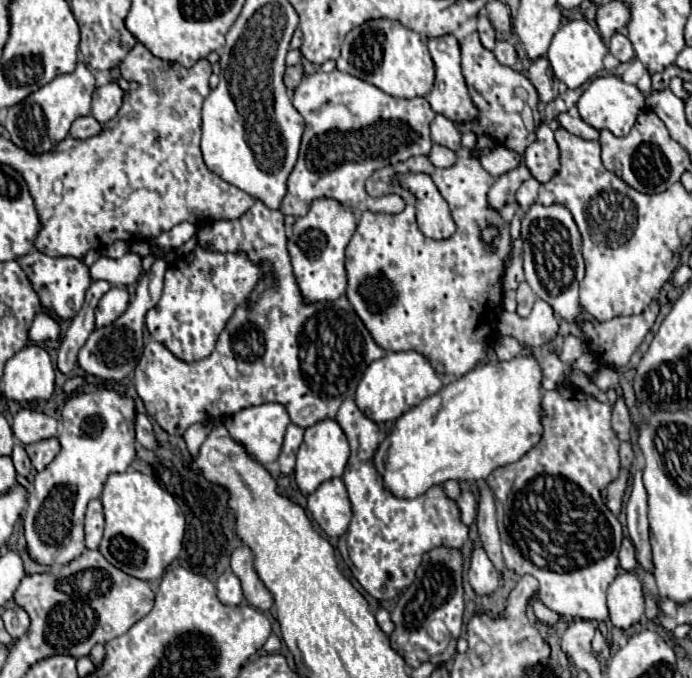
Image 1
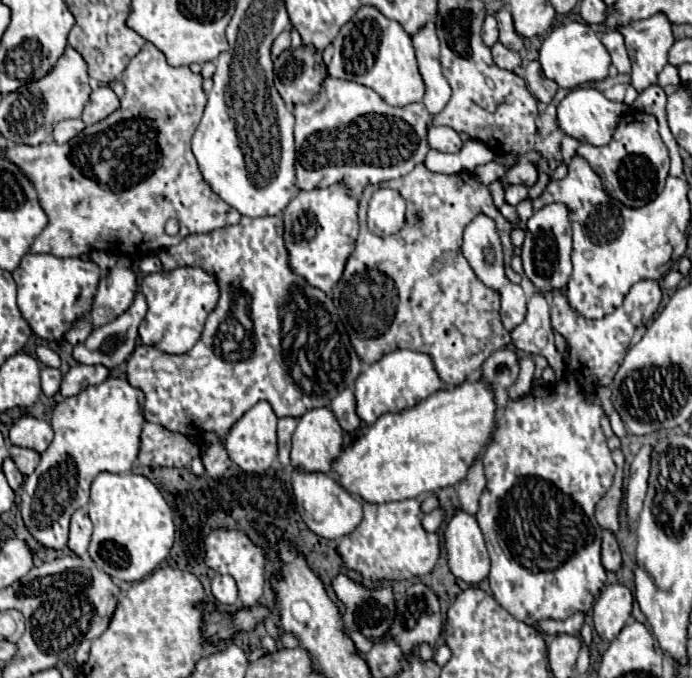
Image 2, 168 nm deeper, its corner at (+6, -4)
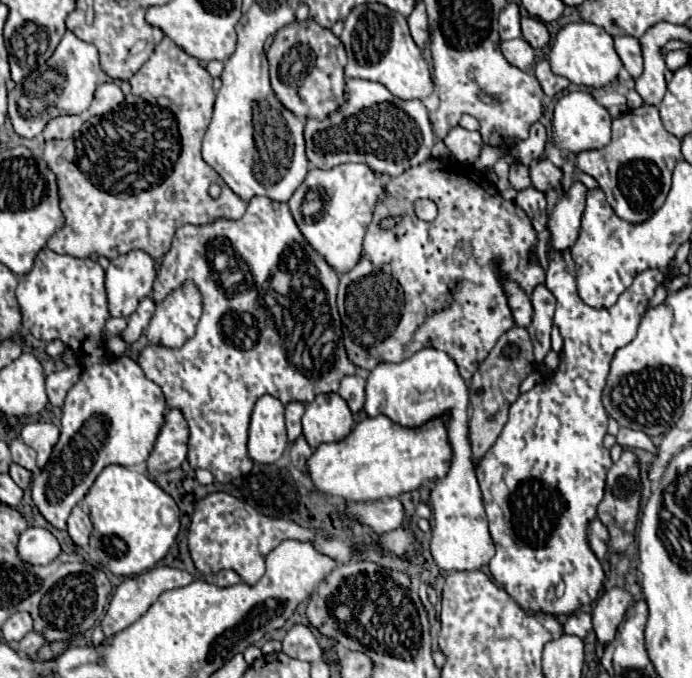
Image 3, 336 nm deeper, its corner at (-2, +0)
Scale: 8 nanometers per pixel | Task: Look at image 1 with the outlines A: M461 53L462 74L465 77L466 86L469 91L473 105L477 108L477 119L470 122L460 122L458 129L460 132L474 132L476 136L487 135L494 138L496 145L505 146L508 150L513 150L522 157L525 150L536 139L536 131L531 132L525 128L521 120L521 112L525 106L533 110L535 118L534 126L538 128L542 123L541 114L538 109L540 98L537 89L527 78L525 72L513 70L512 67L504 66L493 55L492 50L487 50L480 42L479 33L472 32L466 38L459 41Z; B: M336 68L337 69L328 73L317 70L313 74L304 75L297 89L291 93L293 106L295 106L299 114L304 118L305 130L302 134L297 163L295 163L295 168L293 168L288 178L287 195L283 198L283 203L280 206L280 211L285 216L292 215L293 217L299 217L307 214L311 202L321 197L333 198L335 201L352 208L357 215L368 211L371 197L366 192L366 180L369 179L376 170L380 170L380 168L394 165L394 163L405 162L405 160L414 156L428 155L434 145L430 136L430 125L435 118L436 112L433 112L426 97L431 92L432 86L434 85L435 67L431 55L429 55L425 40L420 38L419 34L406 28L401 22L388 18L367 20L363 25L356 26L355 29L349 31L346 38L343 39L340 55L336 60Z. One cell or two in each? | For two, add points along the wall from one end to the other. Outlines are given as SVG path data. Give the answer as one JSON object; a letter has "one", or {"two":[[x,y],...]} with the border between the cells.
{"A":"one","B":{"two":[[337,69],[368,81],[394,97],[425,97]]}}

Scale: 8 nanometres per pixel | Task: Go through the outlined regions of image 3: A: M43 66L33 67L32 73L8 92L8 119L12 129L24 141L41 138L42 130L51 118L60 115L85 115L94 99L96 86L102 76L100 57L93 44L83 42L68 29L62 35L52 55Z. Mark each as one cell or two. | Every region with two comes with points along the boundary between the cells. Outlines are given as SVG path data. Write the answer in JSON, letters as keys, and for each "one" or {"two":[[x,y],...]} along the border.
{"A":"one"}

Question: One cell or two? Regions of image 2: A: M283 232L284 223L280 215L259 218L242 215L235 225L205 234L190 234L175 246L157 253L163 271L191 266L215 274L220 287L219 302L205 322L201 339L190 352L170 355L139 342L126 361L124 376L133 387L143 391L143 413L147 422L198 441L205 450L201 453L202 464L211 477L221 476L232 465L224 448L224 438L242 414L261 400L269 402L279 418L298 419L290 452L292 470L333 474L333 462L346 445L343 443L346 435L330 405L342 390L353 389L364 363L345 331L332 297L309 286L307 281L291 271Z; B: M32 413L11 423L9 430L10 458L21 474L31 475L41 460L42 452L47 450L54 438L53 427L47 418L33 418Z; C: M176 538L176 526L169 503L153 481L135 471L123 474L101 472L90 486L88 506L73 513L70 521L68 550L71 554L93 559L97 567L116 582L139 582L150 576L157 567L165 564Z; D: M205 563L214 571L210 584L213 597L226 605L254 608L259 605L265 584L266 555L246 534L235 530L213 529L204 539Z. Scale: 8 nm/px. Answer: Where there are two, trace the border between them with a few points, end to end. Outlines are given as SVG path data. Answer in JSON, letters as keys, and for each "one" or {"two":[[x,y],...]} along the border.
{"A":{"two":[[329,407],[314,407],[297,418]]},"B":{"two":[[9,445],[14,444],[28,447],[40,454]]},"C":{"two":[[86,507],[87,515],[92,524],[92,533],[87,548],[88,555]]},"D":{"two":[[214,573],[228,574],[234,580],[239,605]]}}

